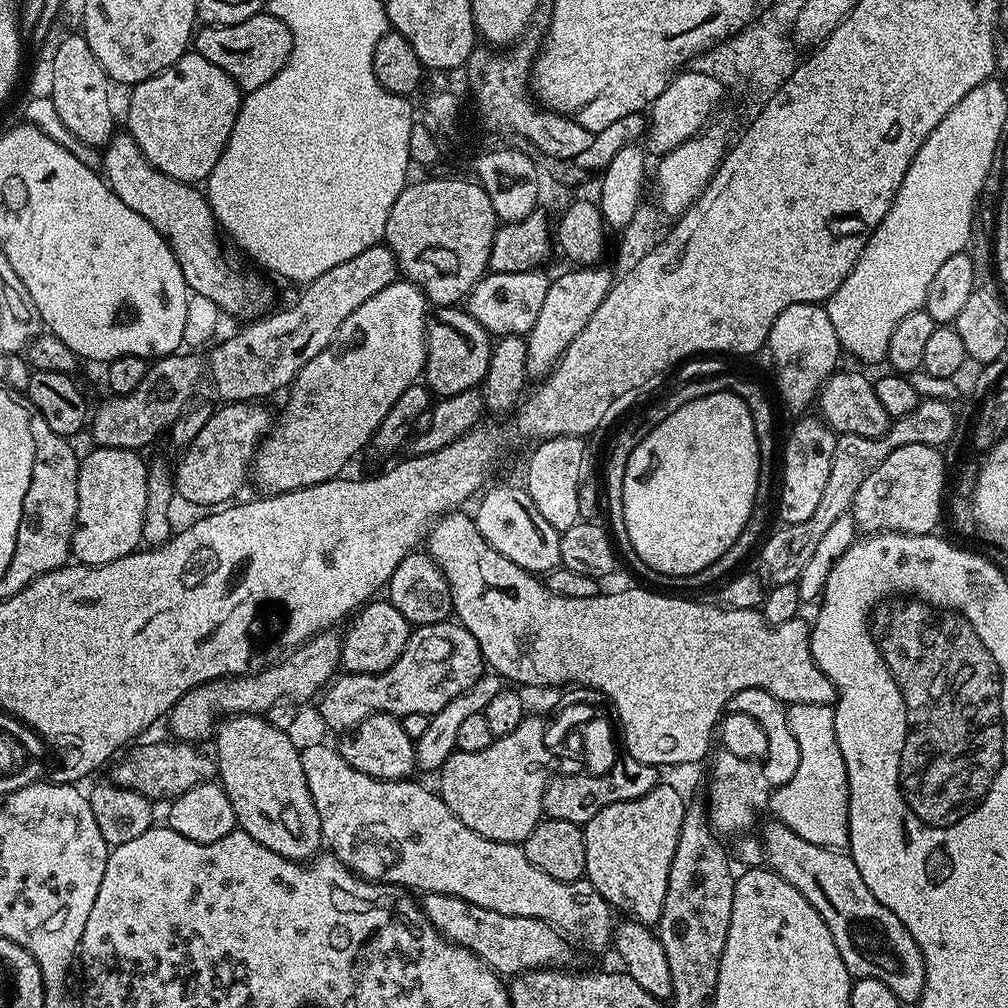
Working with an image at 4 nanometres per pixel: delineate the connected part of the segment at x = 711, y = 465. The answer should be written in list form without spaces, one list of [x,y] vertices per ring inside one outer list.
[[[732,392],[707,394],[706,397],[686,402],[684,406],[677,410],[676,416],[671,416],[665,424],[654,427],[643,442],[638,444],[636,456],[630,458],[629,473],[630,478],[626,490],[628,510],[624,513],[624,521],[626,522],[626,532],[632,536],[634,545],[638,548],[640,554],[648,562],[656,565],[657,570],[662,575],[692,576],[698,574],[699,571],[704,570],[711,563],[717,562],[718,558],[722,558],[722,554],[730,549],[730,546],[734,544],[746,526],[752,508],[755,506],[755,491],[758,490],[759,478],[759,448],[758,440],[755,437],[753,419],[746,402]]]

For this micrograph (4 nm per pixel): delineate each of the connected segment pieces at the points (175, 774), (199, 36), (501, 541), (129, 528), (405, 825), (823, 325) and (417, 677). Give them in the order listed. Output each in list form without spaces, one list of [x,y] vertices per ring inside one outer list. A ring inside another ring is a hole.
[[[150,742],[131,747],[126,758],[112,772],[113,783],[122,788],[134,789],[148,799],[158,802],[160,798],[173,800],[194,786],[209,783],[217,773],[215,761],[198,752],[186,742]]]
[[[261,14],[225,28],[201,27],[194,36],[194,50],[202,58],[206,58],[206,62],[226,70],[226,74],[234,78],[237,86],[249,93],[266,86],[266,82],[270,82],[270,78],[274,78],[278,70],[282,70],[292,53],[292,35],[278,18]]]
[[[508,484],[490,488],[479,497],[480,505],[474,511],[482,538],[486,538],[486,542],[490,542],[498,554],[510,558],[510,562],[522,566],[530,573],[547,574],[561,567],[560,533],[554,530],[554,526],[550,526],[550,522],[546,522],[546,518],[542,518],[542,514],[538,514],[538,506],[534,506],[527,491],[520,486],[511,488]]]
[[[131,448],[91,449],[88,457],[80,460],[78,470],[78,510],[76,528],[72,531],[71,555],[81,564],[105,564],[137,551],[142,544],[142,526],[146,514],[146,478],[148,466],[139,451]]]
[[[312,744],[308,749],[304,748],[300,758],[310,797],[313,798],[318,818],[321,819],[323,843],[328,848],[332,847],[329,848],[331,855],[356,875],[378,884],[398,884],[401,888],[415,890],[420,894],[450,894],[454,898],[474,902],[474,906],[498,910],[498,914],[538,918],[557,928],[560,935],[567,936],[573,945],[581,944],[588,952],[600,952],[613,943],[614,909],[586,878],[570,882],[550,878],[550,874],[538,870],[538,866],[534,866],[534,862],[526,858],[520,844],[482,838],[482,834],[470,830],[470,826],[466,826],[449,810],[439,794],[433,789],[431,792],[430,789],[415,784],[415,779],[370,778],[370,774],[354,770],[354,766],[340,757],[335,747],[327,748],[324,744]]]
[[[795,303],[784,307],[768,335],[781,398],[794,410],[804,409],[819,395],[825,381],[837,369],[842,349],[831,325],[827,307],[821,303]]]
[[[443,622],[434,625],[422,625],[409,635],[406,646],[394,662],[386,670],[378,674],[340,674],[329,683],[319,697],[320,716],[324,719],[324,724],[328,728],[333,728],[336,734],[347,734],[353,728],[357,728],[367,716],[372,716],[376,712],[385,712],[388,716],[403,718],[406,714],[426,714],[430,718],[446,706],[446,702],[454,702],[458,694],[470,690],[478,678],[485,675],[486,665],[484,655],[480,652],[478,642],[470,630],[466,630],[459,622]]]

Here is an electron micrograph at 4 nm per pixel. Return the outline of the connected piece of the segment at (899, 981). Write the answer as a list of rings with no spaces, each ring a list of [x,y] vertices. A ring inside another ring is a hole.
[[[778,818],[765,822],[762,841],[767,867],[790,882],[790,886],[794,886],[794,890],[798,890],[798,894],[802,894],[802,898],[806,898],[806,902],[810,902],[810,906],[814,906],[814,910],[822,914],[822,922],[826,922],[834,938],[834,946],[838,946],[838,954],[842,954],[842,962],[846,962],[846,970],[854,978],[878,978],[878,982],[894,990],[901,1005],[915,1005],[926,986],[926,966],[922,950],[918,942],[914,942],[910,930],[906,930],[906,926],[898,922],[895,914],[886,910],[886,906],[882,906],[882,902],[878,902],[878,898],[870,894],[866,882],[862,882],[862,874],[858,874],[858,866],[854,866],[847,851],[823,848],[814,842],[806,842],[806,838],[802,838],[793,825],[783,824]]]

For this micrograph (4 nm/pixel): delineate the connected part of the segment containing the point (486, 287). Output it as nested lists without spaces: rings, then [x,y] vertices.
[[[544,270],[531,272],[493,272],[489,271],[483,280],[472,287],[466,297],[466,311],[479,322],[493,337],[522,336],[534,326],[538,313],[542,311],[542,302],[550,276]]]

